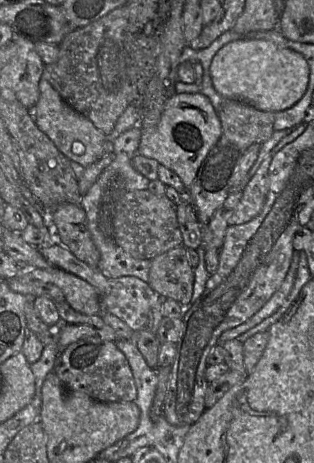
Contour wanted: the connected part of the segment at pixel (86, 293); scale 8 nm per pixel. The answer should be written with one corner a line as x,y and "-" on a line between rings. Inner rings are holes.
20,265
17,275
25,274
55,284
63,291
66,302
76,311
87,315
101,313
99,294
89,282
81,277
56,266
37,268

